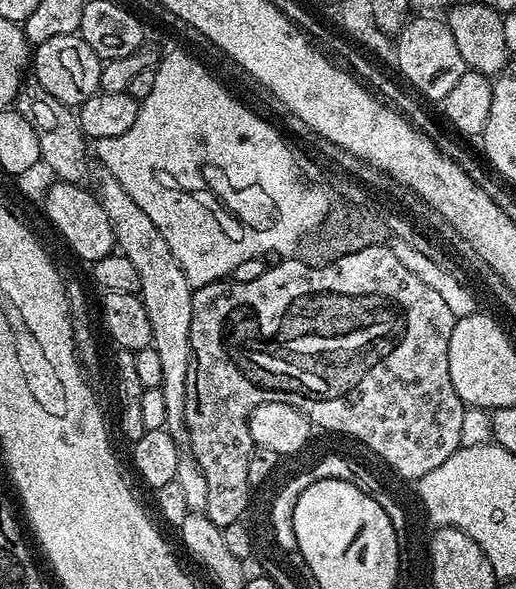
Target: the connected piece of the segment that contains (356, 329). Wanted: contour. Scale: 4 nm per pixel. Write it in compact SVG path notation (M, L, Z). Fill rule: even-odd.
M372 246L371 248L363 248L363 252L355 252L351 256L343 256L339 260L335 260L329 266L308 266L296 260L281 260L278 266L262 269L261 273L256 274L251 280L246 282L238 282L236 280L222 280L220 282L208 282L205 286L196 287L193 290L193 315L189 321L189 352L190 360L187 374L185 376L185 393L183 395L183 430L184 433L189 433L189 450L194 462L197 464L197 469L201 471L203 480L207 484L207 506L205 510L206 516L215 523L216 526L224 528L232 522L242 521L240 517L241 507L244 506L245 493L250 489L247 480L247 468L250 458L253 457L255 447L251 440L251 432L249 431L249 413L259 404L263 403L287 403L291 404L299 411L303 411L310 420L310 423L315 427L318 422L322 422L322 431L329 432L333 430L333 434L340 436L344 430L349 433L361 436L362 447L369 450L374 450L395 473L401 478L413 478L412 480L420 480L423 476L427 476L427 472L431 472L435 468L439 468L439 464L443 464L443 460L447 460L447 456L451 456L456 450L461 449L460 436L462 433L463 414L467 409L464 402L461 401L459 392L455 392L455 384L451 384L451 368L449 367L449 341L451 340L451 332L453 331L454 317L451 308L447 308L447 303L439 297L439 292L435 292L435 288L427 288L427 284L423 284L423 280L419 280L419 276L415 276L415 272L407 272L407 268L403 268L403 263L396 258L395 252L391 252L386 246Z

